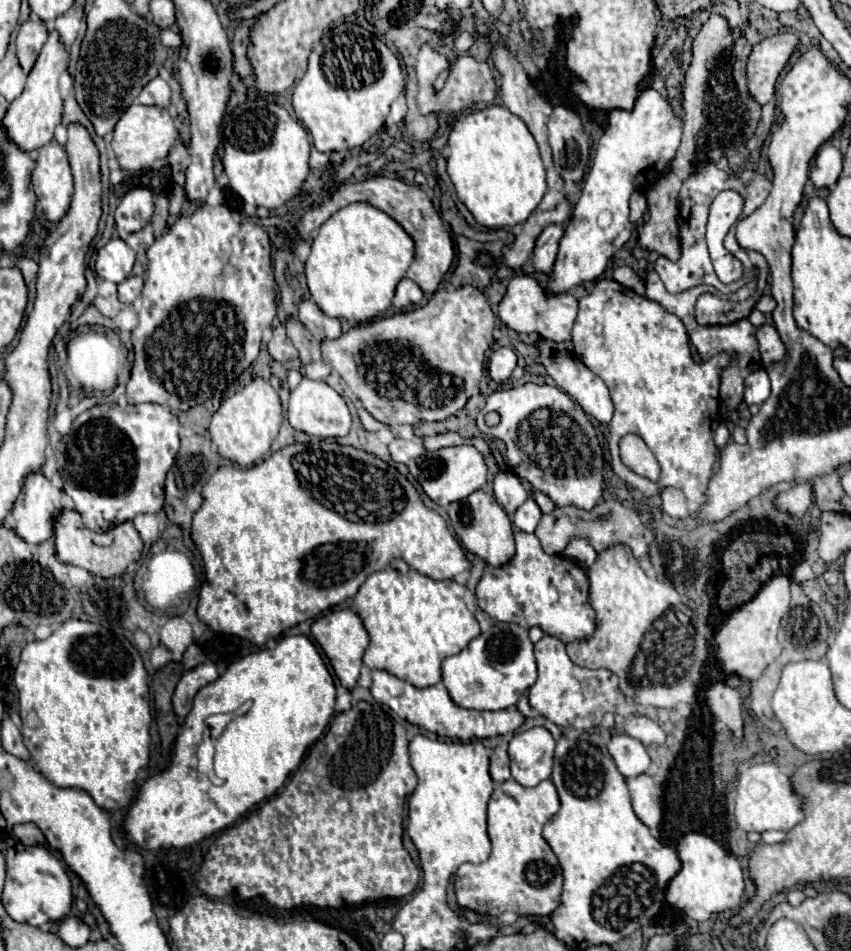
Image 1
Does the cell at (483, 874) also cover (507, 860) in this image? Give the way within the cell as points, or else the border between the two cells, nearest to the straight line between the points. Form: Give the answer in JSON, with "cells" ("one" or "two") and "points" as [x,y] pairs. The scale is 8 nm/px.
{"cells":"one","points":[[494,865]]}

